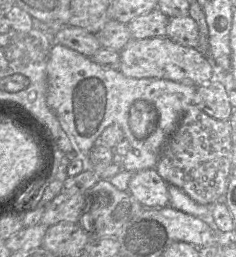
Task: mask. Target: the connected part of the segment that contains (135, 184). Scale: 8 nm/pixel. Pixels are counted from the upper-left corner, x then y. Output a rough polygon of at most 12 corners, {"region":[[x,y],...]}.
{"region":[[155,168],[132,173],[128,192],[145,208],[169,205]]}

